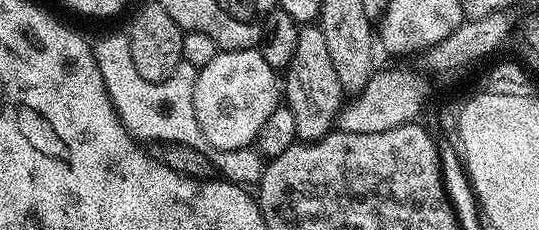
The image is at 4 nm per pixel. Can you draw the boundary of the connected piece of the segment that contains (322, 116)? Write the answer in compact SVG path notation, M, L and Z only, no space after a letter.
M320 26L302 27L299 42L295 42L295 58L291 58L289 67L283 72L283 100L291 114L295 114L298 141L316 142L322 140L328 132L334 131L343 107L341 96L343 89L339 74L335 74L323 30Z

